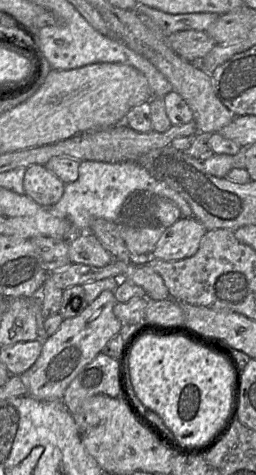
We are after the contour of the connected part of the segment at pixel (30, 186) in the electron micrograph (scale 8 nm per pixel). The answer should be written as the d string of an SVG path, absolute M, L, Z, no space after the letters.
M33 164L24 175L25 194L40 206L50 208L63 196L65 184L45 165Z

